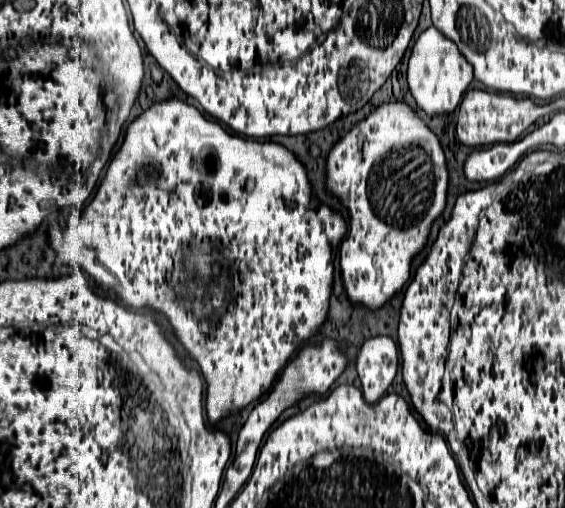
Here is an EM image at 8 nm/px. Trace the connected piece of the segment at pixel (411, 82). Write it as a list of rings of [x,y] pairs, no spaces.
[[[434,26],[420,34],[408,62],[408,88],[418,108],[422,108],[428,116],[454,112],[456,106],[462,102],[462,96],[468,90],[472,78],[472,66],[464,60],[464,56],[460,56],[458,46],[450,38],[446,38]]]

